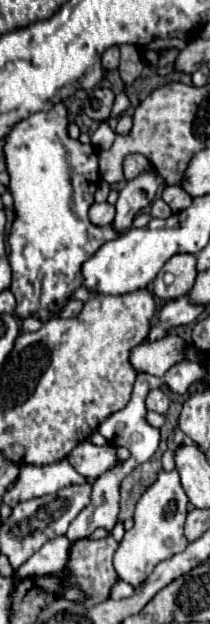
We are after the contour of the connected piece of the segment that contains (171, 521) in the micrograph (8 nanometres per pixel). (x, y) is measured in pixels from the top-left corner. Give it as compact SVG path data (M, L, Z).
M161 471L157 481L143 493L135 507L135 525L131 531L125 533L123 541L119 543L119 549L115 553L113 565L119 575L119 579L131 583L133 587L139 587L155 569L157 563L173 557L175 553L181 553L189 541L185 539L183 525L187 515L187 495L181 487L179 471Z

